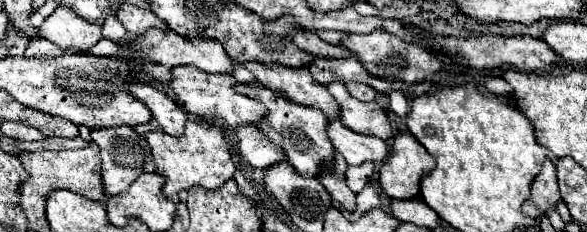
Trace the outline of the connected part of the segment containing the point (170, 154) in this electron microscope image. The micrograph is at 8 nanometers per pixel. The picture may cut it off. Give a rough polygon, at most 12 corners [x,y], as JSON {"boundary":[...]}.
{"boundary":[[223,129],[145,133],[161,189],[219,189],[235,173]]}

